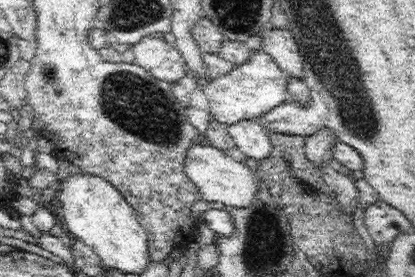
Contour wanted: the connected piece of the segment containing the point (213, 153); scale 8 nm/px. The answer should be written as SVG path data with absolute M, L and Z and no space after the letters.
M201 140L196 141L187 150L184 162L184 172L188 178L196 184L202 199L210 202L222 202L227 207L248 208L256 199L258 181L256 173L246 167L243 161L236 161L219 148L204 144Z

